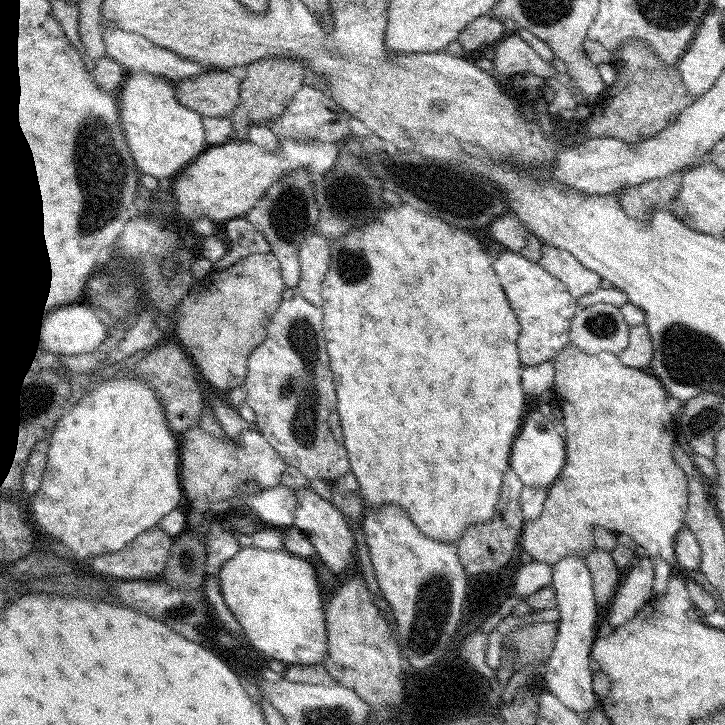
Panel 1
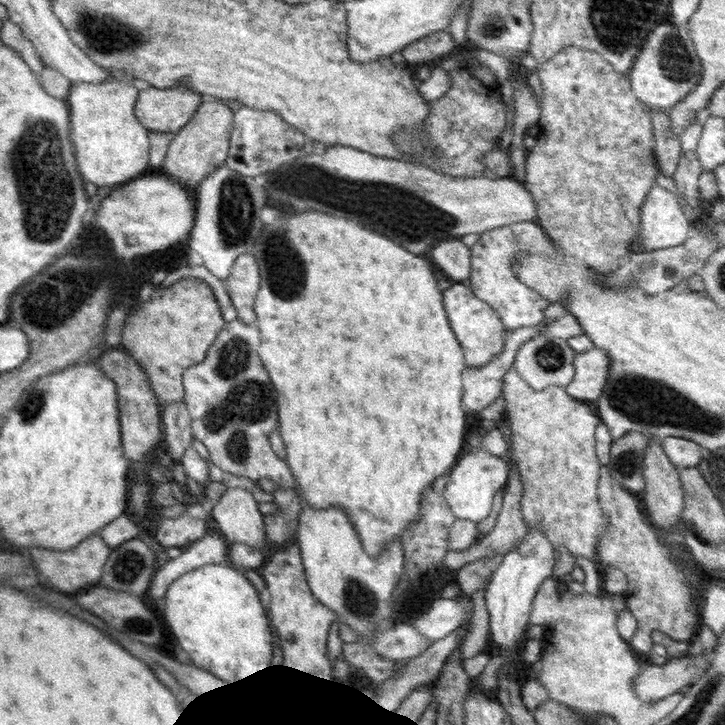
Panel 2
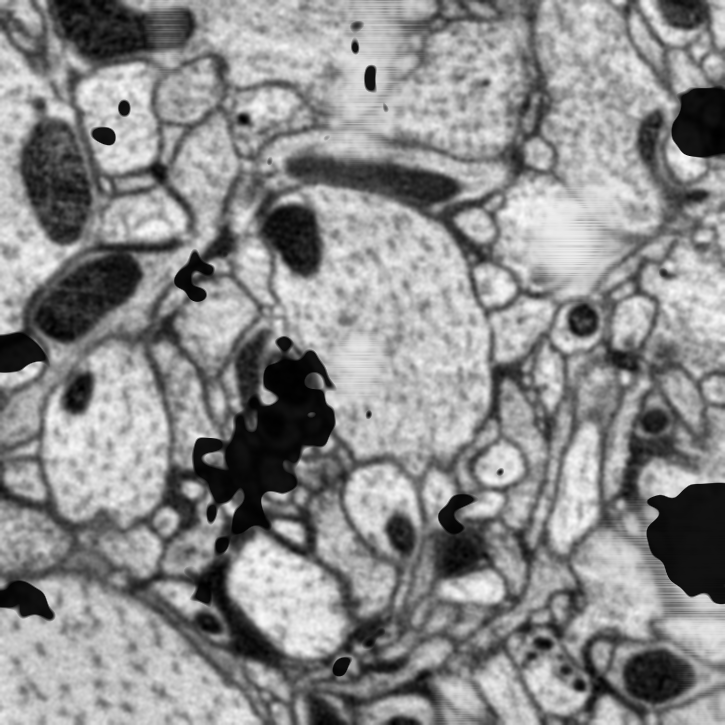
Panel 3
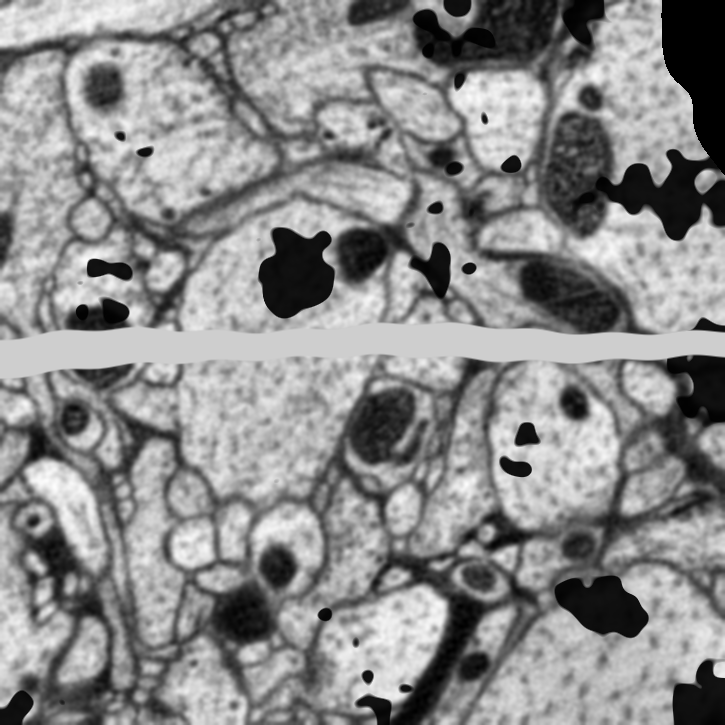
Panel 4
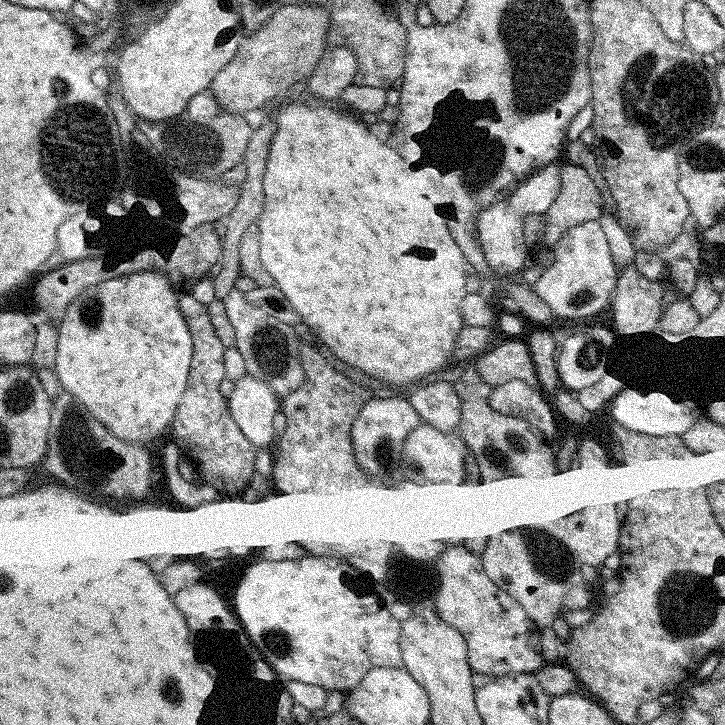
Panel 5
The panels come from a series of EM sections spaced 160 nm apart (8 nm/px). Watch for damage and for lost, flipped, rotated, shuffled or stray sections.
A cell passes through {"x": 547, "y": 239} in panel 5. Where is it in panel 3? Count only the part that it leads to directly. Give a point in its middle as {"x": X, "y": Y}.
{"x": 534, "y": 154}

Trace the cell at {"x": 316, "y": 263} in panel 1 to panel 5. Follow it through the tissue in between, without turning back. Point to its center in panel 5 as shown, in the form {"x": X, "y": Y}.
{"x": 250, "y": 268}

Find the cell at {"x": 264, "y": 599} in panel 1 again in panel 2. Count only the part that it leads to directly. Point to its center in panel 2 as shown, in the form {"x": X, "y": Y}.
{"x": 216, "y": 612}

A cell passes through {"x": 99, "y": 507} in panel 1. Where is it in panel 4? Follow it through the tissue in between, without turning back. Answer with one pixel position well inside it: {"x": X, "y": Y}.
{"x": 555, "y": 450}

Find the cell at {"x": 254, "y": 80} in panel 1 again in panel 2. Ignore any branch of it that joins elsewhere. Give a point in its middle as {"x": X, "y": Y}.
{"x": 194, "y": 150}

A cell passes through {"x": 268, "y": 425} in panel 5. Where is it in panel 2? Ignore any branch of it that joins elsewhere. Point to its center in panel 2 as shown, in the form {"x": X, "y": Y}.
{"x": 236, "y": 515}

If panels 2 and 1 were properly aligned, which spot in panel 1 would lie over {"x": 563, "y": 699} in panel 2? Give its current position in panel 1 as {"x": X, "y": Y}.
{"x": 631, "y": 673}

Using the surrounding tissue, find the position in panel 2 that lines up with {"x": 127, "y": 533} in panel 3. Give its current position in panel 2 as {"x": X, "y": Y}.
{"x": 83, "y": 531}

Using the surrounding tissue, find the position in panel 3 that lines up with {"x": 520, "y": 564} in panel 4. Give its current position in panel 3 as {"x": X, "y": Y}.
{"x": 162, "y": 527}

